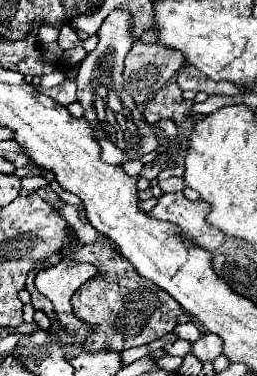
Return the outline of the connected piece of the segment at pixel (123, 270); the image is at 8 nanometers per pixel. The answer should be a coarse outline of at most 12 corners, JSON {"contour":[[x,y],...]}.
{"contour":[[85,243],[73,259],[97,277],[73,297],[91,329],[85,351],[161,339],[183,313],[113,249]]}

